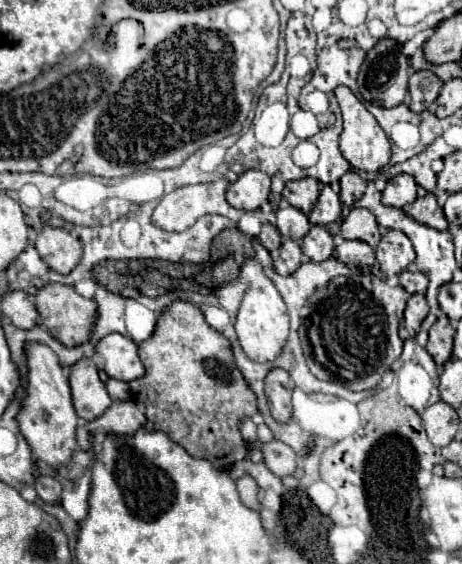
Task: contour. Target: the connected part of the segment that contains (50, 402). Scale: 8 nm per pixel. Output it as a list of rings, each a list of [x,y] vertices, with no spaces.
[[[26,342],[26,366],[28,366],[28,378],[26,378],[28,386],[26,386],[26,398],[22,400],[20,410],[16,414],[18,428],[26,438],[28,446],[34,450],[32,456],[36,460],[46,462],[52,468],[66,466],[72,458],[72,452],[76,450],[76,424],[78,424],[66,372],[58,356],[52,352],[52,348],[40,342]]]

